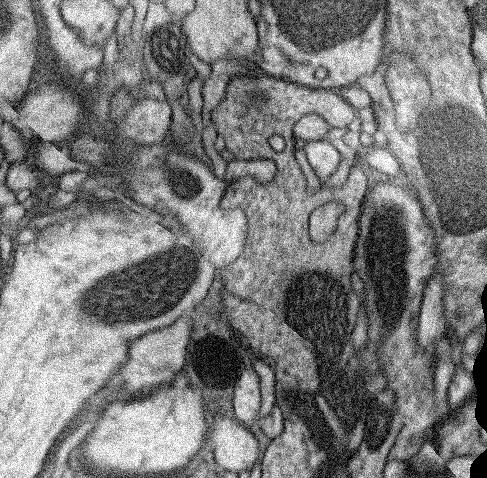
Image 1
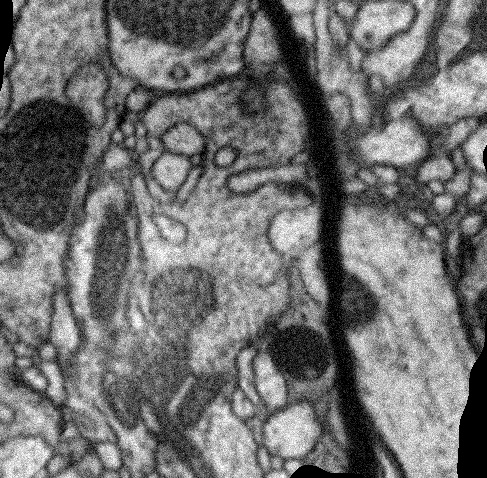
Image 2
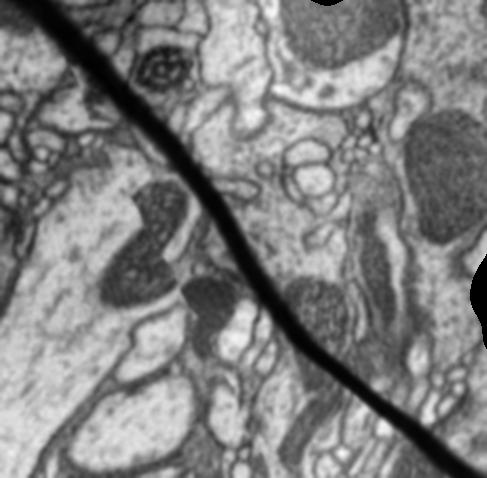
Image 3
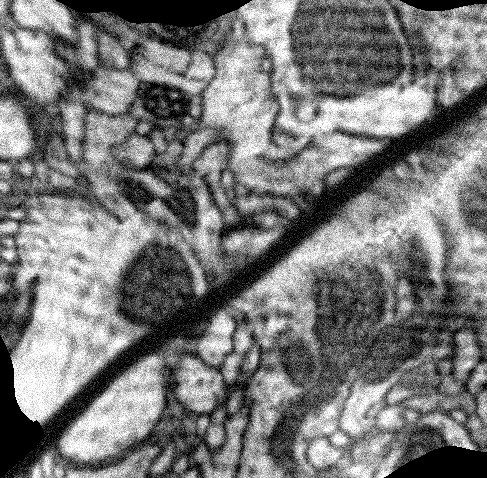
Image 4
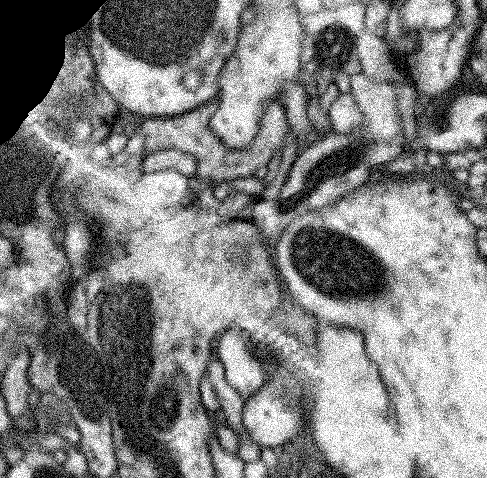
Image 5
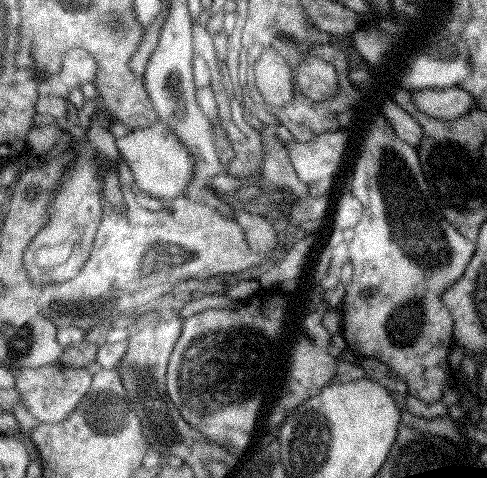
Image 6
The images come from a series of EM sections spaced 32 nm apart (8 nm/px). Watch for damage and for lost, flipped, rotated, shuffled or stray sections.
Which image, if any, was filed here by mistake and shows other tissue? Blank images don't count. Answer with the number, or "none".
6

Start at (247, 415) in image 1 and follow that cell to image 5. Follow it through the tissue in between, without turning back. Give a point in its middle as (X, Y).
(243, 372)

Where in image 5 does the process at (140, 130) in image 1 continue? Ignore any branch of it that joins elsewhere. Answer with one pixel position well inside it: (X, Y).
(343, 112)

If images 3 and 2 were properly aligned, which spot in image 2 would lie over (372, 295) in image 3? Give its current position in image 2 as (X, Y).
(118, 283)

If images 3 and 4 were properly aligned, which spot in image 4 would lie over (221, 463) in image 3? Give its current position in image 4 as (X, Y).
(198, 431)

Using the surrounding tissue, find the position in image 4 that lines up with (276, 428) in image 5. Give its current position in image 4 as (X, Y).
(193, 396)

